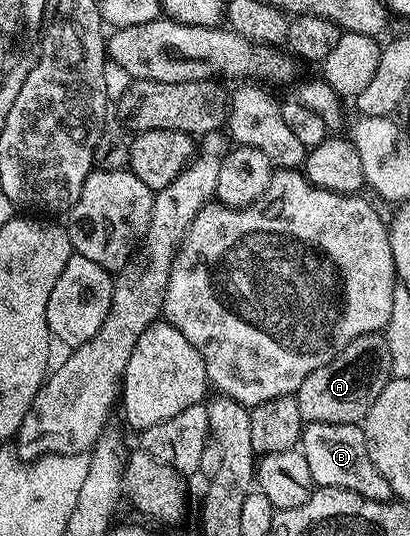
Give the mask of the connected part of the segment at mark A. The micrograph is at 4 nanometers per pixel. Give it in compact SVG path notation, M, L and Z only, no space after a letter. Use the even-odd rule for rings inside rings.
M381 332L355 336L355 340L351 340L351 344L343 348L343 352L323 364L323 368L315 368L315 372L311 372L311 376L307 376L303 384L299 384L295 397L302 423L352 426L364 423L371 404L375 404L375 396L383 392L392 374L388 337Z

